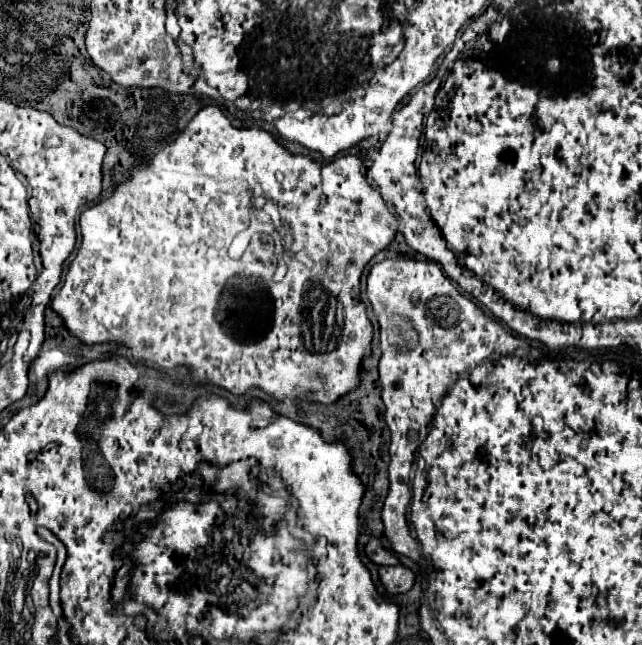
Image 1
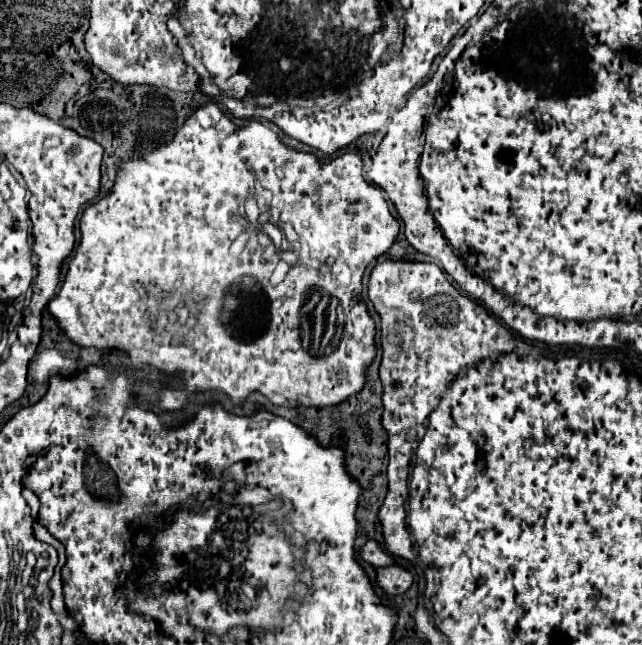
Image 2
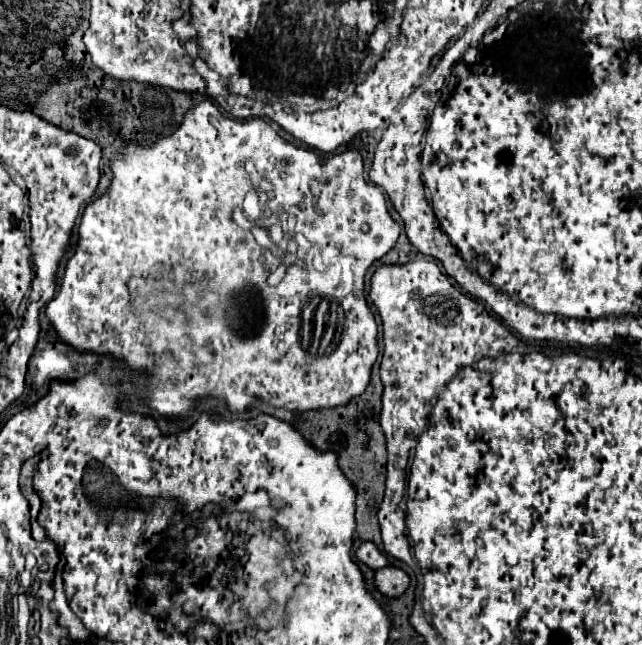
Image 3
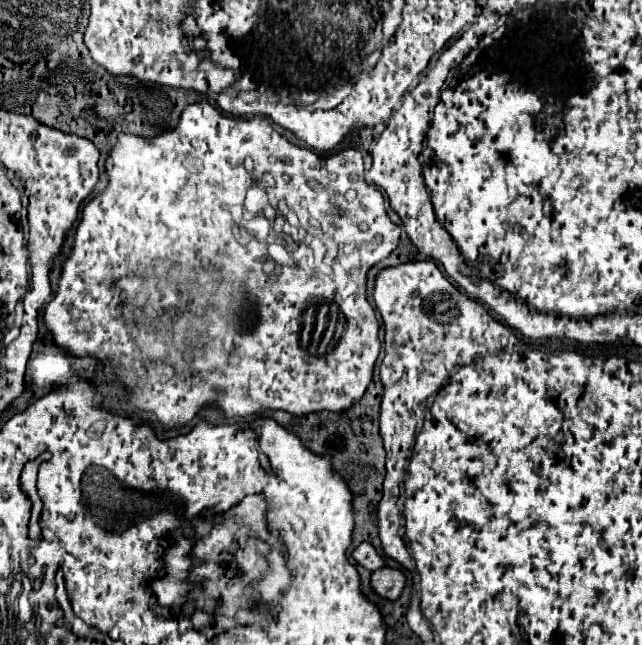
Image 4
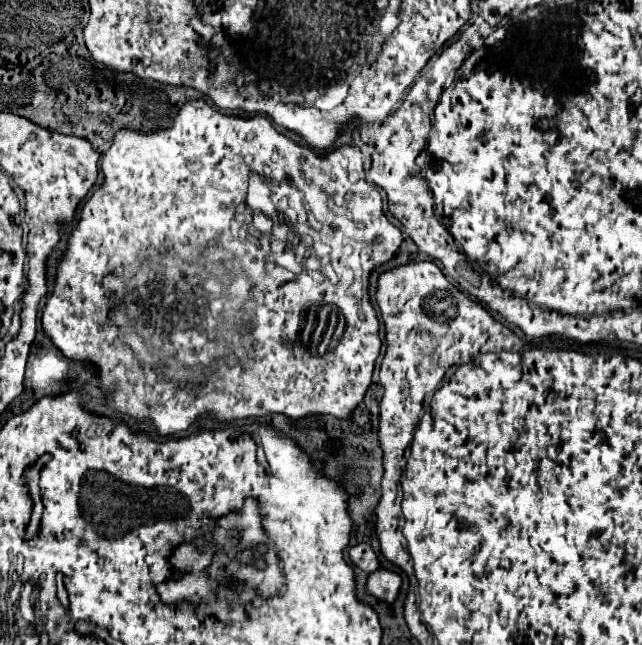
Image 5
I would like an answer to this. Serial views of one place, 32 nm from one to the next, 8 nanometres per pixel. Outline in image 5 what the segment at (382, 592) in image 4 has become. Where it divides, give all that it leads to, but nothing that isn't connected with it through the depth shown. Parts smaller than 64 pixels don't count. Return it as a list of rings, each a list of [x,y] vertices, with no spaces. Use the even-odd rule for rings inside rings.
[[[376,570],[368,576],[366,592],[382,602],[394,602],[402,586],[402,578],[390,570]]]

